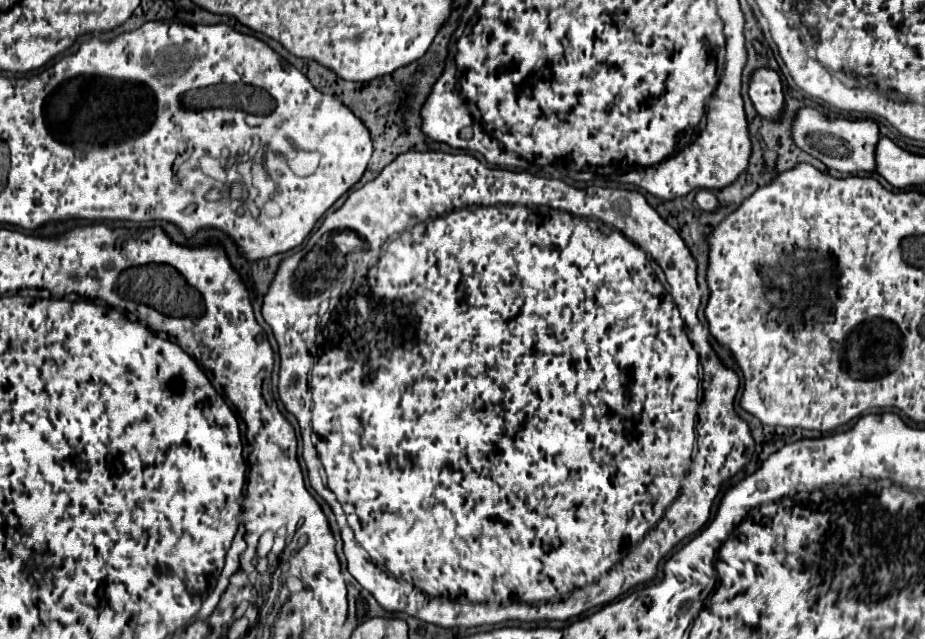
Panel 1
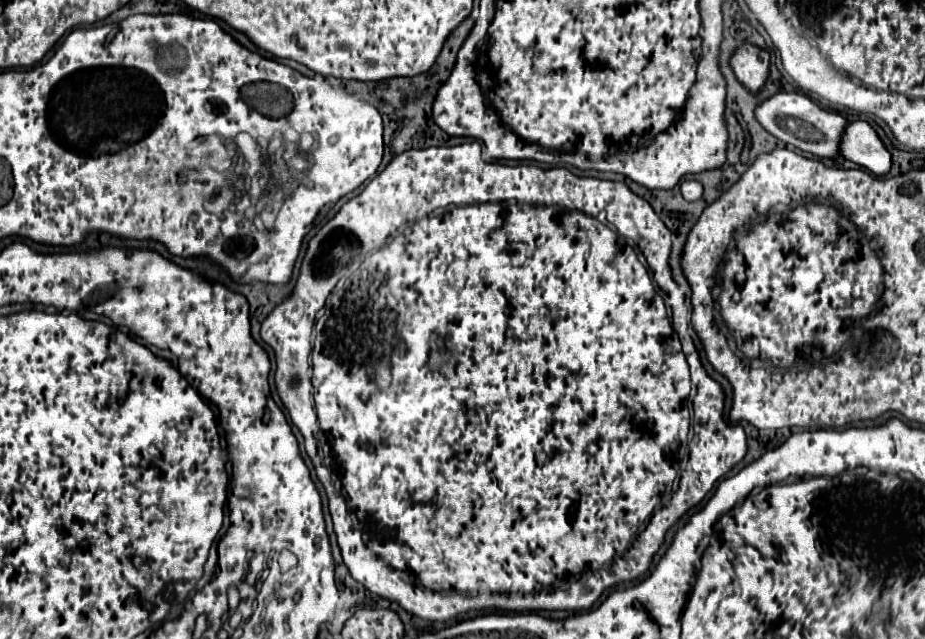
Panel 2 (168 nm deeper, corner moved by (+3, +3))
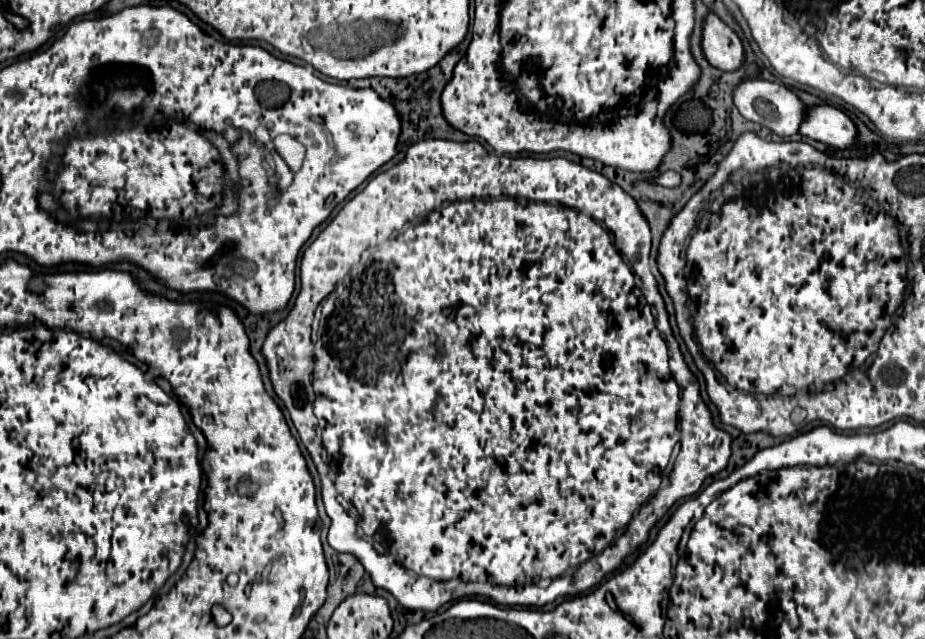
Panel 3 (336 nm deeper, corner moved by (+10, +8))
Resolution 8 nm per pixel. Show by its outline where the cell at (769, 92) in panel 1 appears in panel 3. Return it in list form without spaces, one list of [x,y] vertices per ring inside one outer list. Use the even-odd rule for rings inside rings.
[[[714,12],[704,18],[700,44],[706,60],[714,68],[736,70],[744,62],[744,48],[740,38]]]

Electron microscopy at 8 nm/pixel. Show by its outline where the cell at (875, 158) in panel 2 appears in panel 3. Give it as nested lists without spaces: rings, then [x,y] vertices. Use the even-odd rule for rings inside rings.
[[[830,104],[808,106],[800,124],[800,134],[834,148],[850,148],[858,138],[854,122],[842,110]]]

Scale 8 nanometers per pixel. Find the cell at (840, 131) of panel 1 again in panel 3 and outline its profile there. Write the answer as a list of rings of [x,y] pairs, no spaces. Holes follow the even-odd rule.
[[[742,80],[734,92],[732,92],[734,104],[740,110],[740,114],[746,120],[758,122],[760,126],[770,128],[772,132],[776,132],[778,136],[786,138],[798,132],[798,126],[802,122],[802,116],[806,112],[806,106],[800,102],[800,98],[788,90],[784,84],[778,82],[768,82],[768,80]]]

